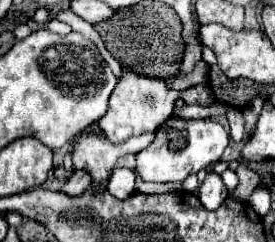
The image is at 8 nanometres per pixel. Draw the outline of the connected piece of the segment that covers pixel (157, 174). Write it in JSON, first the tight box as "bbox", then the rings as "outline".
{"bbox":[137,119,229,183],"outline":[[[173,119],[167,121],[159,131],[155,141],[137,153],[137,173],[143,181],[151,183],[169,183],[169,181],[185,181],[189,175],[217,163],[229,143],[229,135],[221,123],[213,119]]]}

